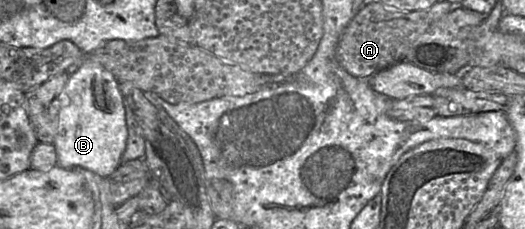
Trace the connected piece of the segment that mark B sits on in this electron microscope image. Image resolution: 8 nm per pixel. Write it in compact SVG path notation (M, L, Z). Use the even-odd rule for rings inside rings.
M85 61L70 75L64 88L54 139L57 165L62 168L82 167L107 178L121 163L127 143L124 101L119 82L99 63Z

